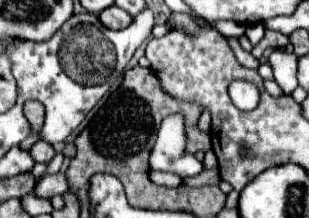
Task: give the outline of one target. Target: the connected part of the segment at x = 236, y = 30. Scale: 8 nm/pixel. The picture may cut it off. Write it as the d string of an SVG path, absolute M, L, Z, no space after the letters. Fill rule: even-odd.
M228 20L214 22L210 26L214 26L216 30L220 30L224 36L232 36L232 38L240 38L246 32L246 26L244 24L236 24L236 22L228 22Z

